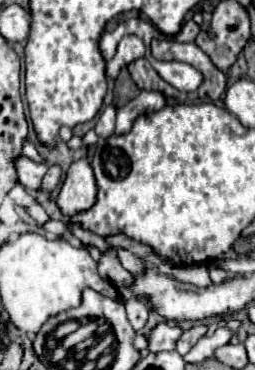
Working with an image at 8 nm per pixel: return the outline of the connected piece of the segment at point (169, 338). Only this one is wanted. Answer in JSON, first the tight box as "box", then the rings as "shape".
{"box":[149,322,181,352],"shape":[[[169,322],[157,324],[149,334],[149,352],[161,352],[161,350],[175,350],[175,342],[181,336],[181,328]]]}

